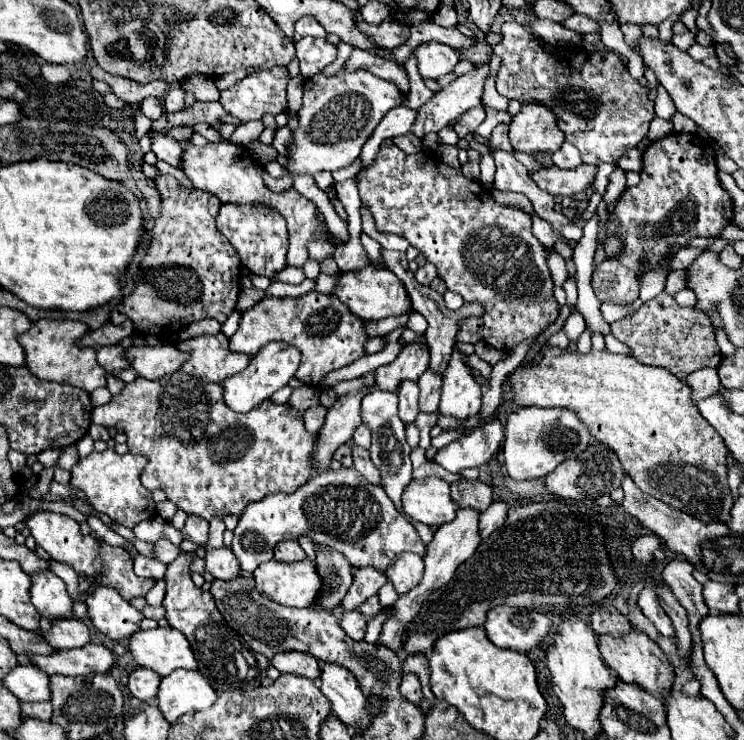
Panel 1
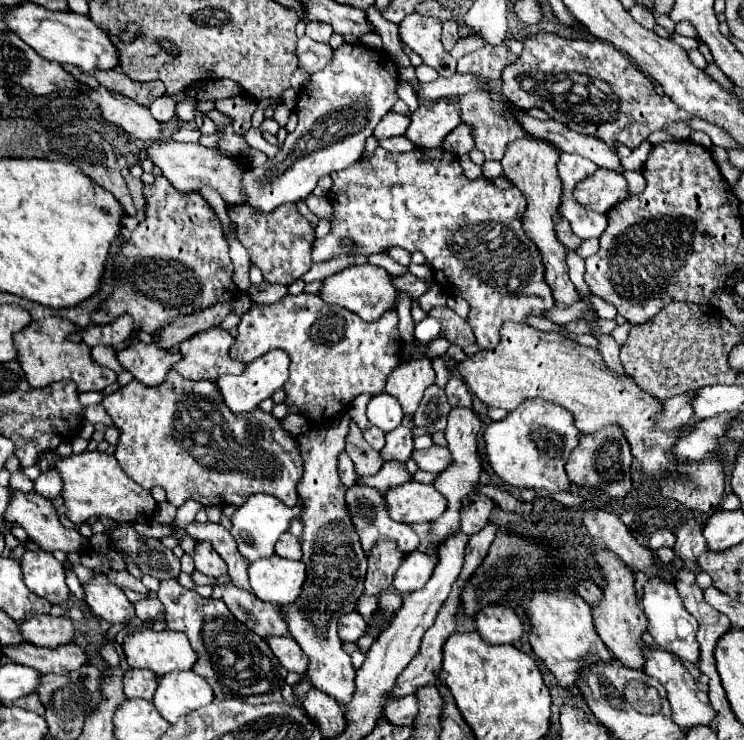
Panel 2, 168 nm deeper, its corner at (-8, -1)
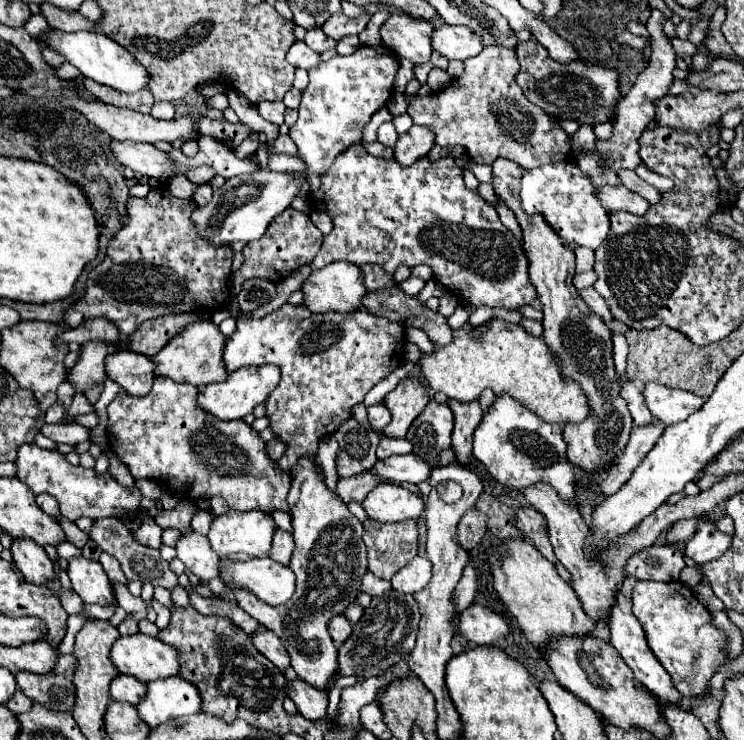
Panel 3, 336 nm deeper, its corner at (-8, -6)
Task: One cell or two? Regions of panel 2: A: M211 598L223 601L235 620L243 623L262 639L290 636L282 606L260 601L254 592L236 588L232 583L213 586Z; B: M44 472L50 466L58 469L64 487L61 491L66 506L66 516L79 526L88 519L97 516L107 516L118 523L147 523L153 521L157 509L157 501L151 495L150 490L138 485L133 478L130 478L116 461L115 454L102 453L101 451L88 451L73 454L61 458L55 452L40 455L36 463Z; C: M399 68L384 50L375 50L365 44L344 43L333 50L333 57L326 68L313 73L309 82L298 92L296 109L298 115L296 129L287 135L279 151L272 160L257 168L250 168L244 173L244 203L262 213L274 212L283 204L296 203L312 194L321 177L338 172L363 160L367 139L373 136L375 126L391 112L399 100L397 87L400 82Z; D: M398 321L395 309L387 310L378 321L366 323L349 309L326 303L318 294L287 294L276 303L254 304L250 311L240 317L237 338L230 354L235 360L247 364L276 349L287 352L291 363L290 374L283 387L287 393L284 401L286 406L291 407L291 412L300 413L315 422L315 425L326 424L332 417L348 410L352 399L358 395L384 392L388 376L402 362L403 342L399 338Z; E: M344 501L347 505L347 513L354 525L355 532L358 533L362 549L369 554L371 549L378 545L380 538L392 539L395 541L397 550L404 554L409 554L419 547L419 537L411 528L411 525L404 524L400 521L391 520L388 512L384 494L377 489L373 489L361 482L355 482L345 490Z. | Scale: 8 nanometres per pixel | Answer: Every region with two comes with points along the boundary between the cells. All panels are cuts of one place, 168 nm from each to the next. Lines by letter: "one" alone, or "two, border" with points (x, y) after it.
A: one
B: one
C: one
D: one
E: one

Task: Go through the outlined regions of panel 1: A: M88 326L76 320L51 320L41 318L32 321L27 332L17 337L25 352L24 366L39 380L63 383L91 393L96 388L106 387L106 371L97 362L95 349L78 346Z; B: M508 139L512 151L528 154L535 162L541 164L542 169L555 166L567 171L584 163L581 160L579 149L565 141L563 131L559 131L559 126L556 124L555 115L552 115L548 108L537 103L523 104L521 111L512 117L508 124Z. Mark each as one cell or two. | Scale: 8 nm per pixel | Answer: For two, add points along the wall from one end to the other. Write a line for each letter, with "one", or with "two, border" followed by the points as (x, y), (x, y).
A: one
B: two, border (565, 141), (551, 156), (551, 161), (554, 165)

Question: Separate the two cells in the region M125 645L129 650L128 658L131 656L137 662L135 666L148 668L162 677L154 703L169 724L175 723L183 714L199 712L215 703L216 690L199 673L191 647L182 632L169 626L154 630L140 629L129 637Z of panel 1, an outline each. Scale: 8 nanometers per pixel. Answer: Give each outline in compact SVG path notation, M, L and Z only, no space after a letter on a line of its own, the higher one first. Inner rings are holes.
M158 627L149 630L140 629L138 632L135 632L128 641L125 642L127 647L128 658L131 656L135 666L140 668L148 668L149 670L157 672L159 676L169 676L171 672L178 669L185 670L198 670L198 665L194 658L191 647L188 643L187 638L182 632L176 631L174 628L167 627Z
M174 670L161 678L156 692L155 705L169 724L183 714L209 708L216 700L214 690L198 670Z

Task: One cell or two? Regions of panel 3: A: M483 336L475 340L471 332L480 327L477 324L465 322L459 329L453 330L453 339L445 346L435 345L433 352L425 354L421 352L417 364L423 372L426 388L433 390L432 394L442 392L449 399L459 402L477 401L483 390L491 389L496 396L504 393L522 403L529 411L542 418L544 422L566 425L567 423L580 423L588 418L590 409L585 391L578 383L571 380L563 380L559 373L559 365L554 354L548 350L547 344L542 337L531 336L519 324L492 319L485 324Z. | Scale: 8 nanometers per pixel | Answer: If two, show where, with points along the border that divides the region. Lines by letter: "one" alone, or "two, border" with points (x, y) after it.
A: one

